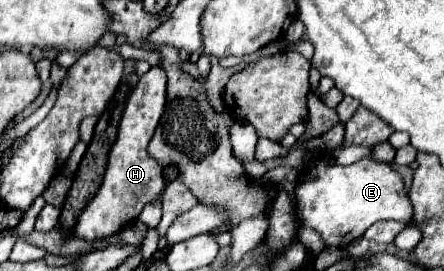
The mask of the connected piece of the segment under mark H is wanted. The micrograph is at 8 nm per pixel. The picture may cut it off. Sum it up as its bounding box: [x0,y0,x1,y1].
[72,66,166,240]

